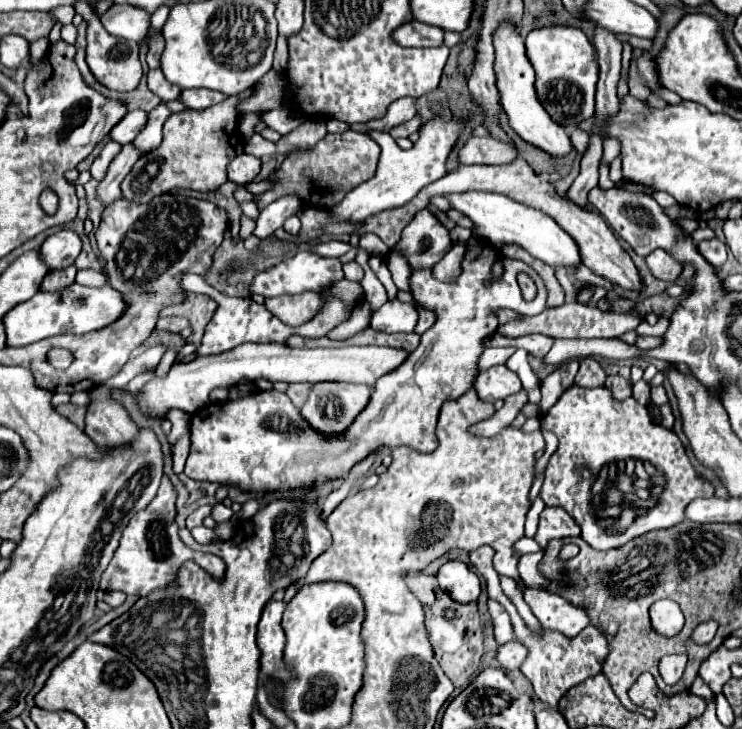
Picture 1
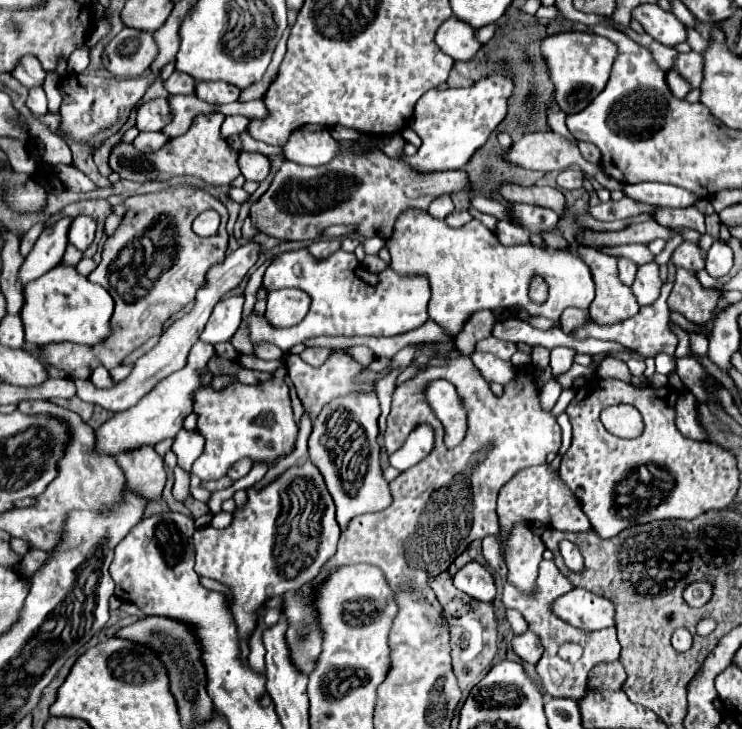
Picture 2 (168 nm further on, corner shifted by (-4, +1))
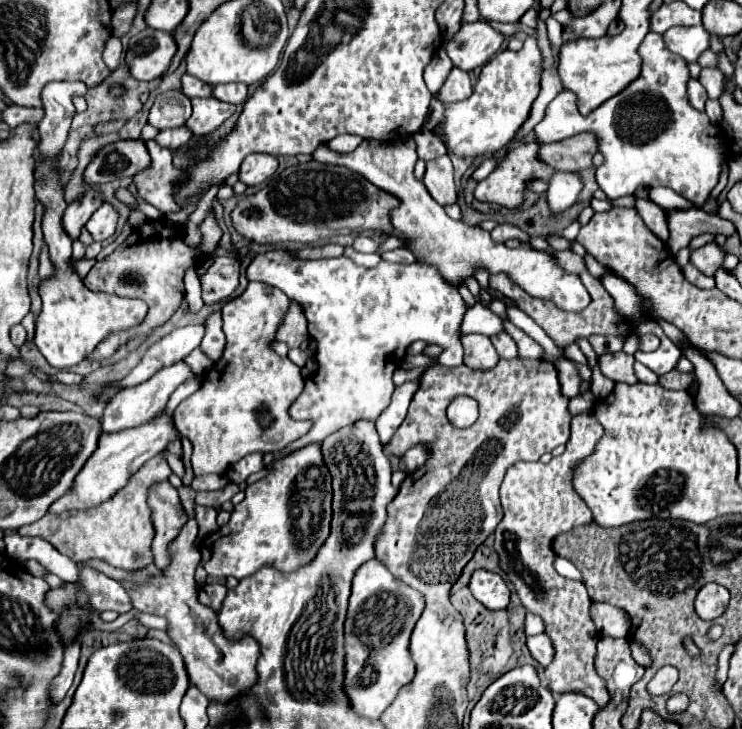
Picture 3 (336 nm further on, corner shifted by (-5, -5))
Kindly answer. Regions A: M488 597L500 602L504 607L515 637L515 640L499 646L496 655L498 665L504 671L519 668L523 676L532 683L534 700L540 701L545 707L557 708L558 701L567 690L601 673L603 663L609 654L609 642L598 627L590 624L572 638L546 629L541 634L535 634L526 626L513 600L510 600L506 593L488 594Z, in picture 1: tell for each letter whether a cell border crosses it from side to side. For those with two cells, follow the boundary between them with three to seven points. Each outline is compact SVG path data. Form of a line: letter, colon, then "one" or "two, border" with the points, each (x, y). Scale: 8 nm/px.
A: two, border (515, 640), (519, 641), (526, 649), (526, 655), (519, 668)

